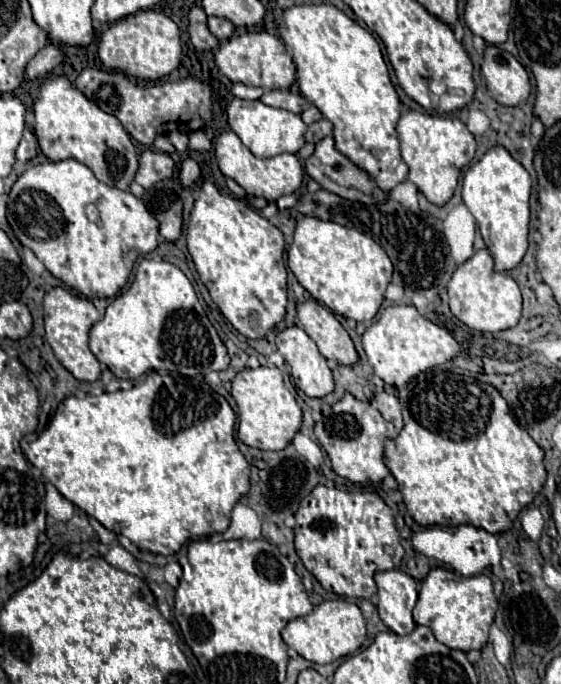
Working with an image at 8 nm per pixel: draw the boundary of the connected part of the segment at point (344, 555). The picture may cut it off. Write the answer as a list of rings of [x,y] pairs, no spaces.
[[[319,485],[299,503],[295,517],[295,549],[305,569],[315,575],[325,591],[337,593],[341,597],[371,599],[377,593],[377,585],[373,581],[375,571],[395,569],[403,557],[403,547],[399,543],[399,531],[395,527],[393,513],[377,493],[351,493]]]

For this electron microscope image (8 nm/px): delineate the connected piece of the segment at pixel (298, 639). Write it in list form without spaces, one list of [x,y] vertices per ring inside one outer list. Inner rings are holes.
[[[331,599],[323,601],[315,607],[315,611],[307,617],[297,617],[285,625],[281,631],[283,641],[295,649],[301,657],[305,657],[311,663],[331,663],[345,655],[355,653],[357,649],[367,644],[367,629],[365,617],[361,615],[361,609],[355,603],[349,603],[345,599]]]

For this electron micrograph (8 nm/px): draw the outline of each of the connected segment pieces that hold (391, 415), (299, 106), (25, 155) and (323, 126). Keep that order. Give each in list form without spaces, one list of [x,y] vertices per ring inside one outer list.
[[[379,393],[375,395],[375,407],[381,411],[381,415],[391,421],[395,425],[395,429],[399,431],[403,427],[403,417],[401,417],[401,405],[399,405],[399,399],[395,395],[389,395],[389,393]]]
[[[271,89],[261,97],[261,101],[265,101],[267,105],[273,105],[273,107],[279,107],[279,109],[287,109],[287,111],[297,113],[297,115],[301,115],[309,107],[309,101],[303,95],[299,95],[299,93],[295,95],[287,89],[283,89],[283,91]]]
[[[25,131],[23,139],[21,139],[19,147],[17,147],[17,159],[21,163],[27,163],[27,161],[31,161],[35,157],[37,157],[37,139],[35,139],[35,135],[31,131]]]
[[[321,119],[321,121],[315,121],[315,123],[309,125],[309,129],[307,129],[307,133],[305,133],[305,139],[307,139],[309,143],[317,143],[317,141],[321,141],[323,137],[331,135],[331,131],[333,131],[331,121],[329,121],[329,119]]]

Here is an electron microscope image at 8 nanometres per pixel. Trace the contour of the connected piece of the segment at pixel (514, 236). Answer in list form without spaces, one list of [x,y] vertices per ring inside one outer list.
[[[495,145],[477,163],[473,163],[463,175],[463,203],[479,223],[483,241],[495,259],[497,271],[509,271],[521,263],[527,251],[529,229],[529,195],[531,177],[525,167],[511,157],[511,153]]]

